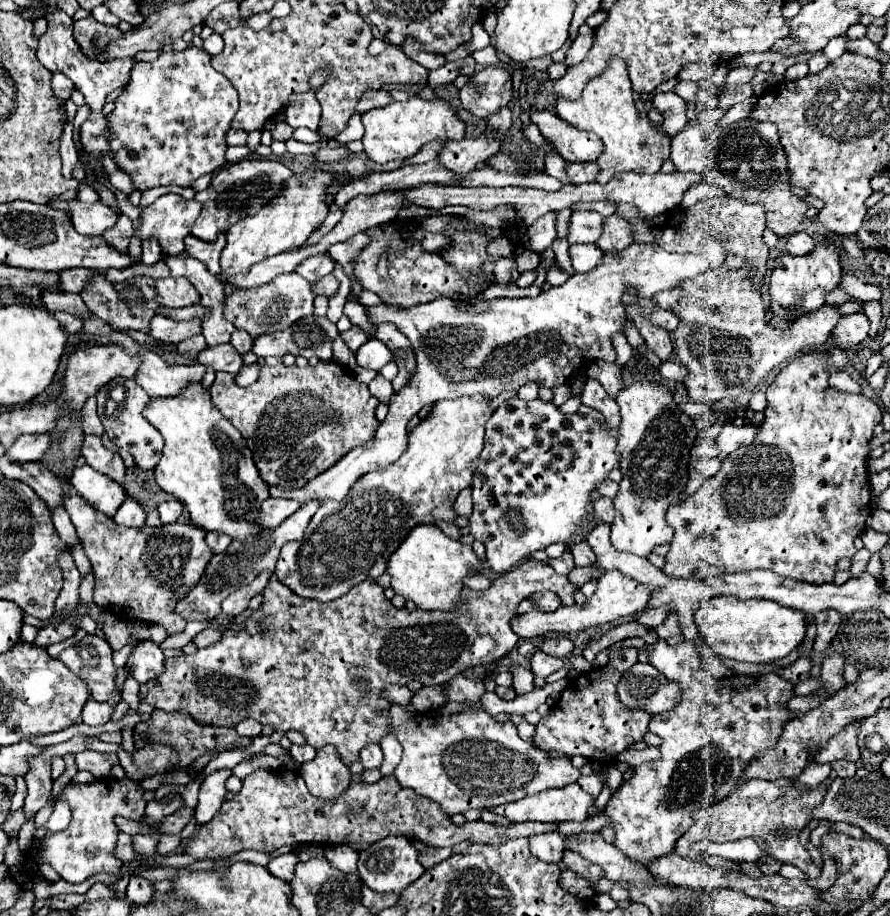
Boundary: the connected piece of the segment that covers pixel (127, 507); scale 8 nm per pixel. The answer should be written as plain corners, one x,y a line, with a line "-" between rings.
131,497
125,499
125,503
119,507
117,515
113,517
113,521
117,525
125,525
125,527
143,527
145,525
145,519
147,519
147,513

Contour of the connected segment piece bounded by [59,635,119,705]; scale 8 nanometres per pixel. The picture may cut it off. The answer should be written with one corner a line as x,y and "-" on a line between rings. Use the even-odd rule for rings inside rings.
89,635
85,637
85,645
83,643
75,643
71,647
67,647
59,659
77,675
81,677
87,685
89,685
89,691
91,691
91,699
93,701
101,701
101,703
119,703
119,691
117,691
117,683
115,683
115,677
117,677
117,667
113,663
113,651
109,647
109,643
97,635
91,635
93,641
87,641

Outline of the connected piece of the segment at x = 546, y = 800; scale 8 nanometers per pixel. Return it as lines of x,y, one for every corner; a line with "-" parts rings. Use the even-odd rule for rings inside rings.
579,783
565,785
561,789
541,791
521,801
495,807
493,813
513,823
521,821
585,821
587,809
593,803
591,795
585,793

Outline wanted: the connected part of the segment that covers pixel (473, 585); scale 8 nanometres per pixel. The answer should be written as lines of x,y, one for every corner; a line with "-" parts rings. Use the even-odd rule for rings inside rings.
475,575
465,578
463,584
465,587
477,591
488,589
491,586
491,580
484,575

